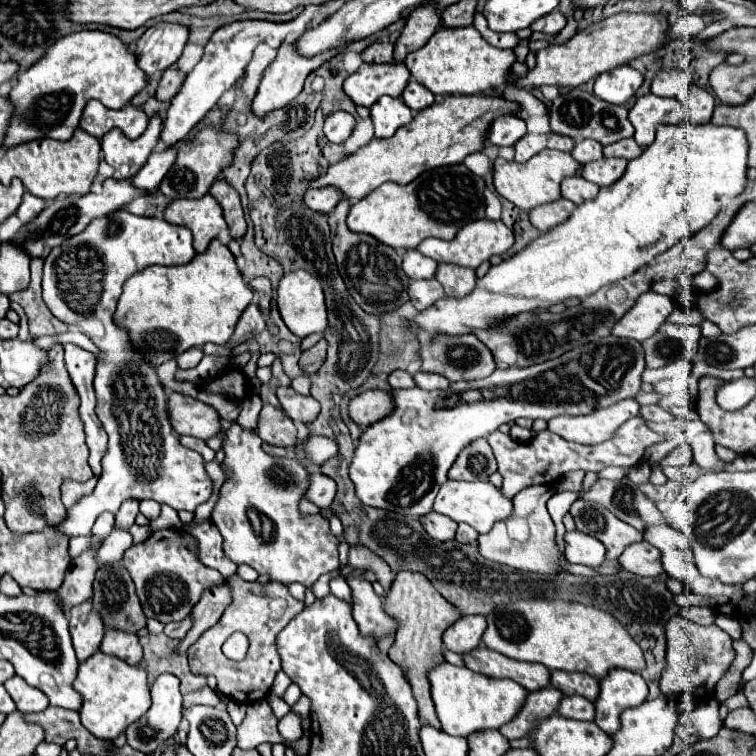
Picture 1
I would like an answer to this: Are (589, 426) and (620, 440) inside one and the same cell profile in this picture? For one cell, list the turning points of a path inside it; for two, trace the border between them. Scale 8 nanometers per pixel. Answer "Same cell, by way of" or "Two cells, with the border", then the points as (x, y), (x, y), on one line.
Two cells, with the border (548, 428), (553, 433), (559, 435), (559, 437), (570, 442), (599, 444), (610, 439), (611, 435), (625, 421), (637, 416)

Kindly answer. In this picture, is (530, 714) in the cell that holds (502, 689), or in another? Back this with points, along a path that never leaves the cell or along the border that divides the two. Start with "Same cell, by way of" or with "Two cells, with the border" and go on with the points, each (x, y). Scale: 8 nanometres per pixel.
Two cells, with the border (499, 730), (519, 713), (521, 707), (524, 707), (528, 692)

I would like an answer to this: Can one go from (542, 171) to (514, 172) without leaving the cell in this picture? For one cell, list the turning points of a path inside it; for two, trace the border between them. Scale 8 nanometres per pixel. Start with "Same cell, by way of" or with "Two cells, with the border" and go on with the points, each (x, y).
Same cell, by way of (528, 177)

